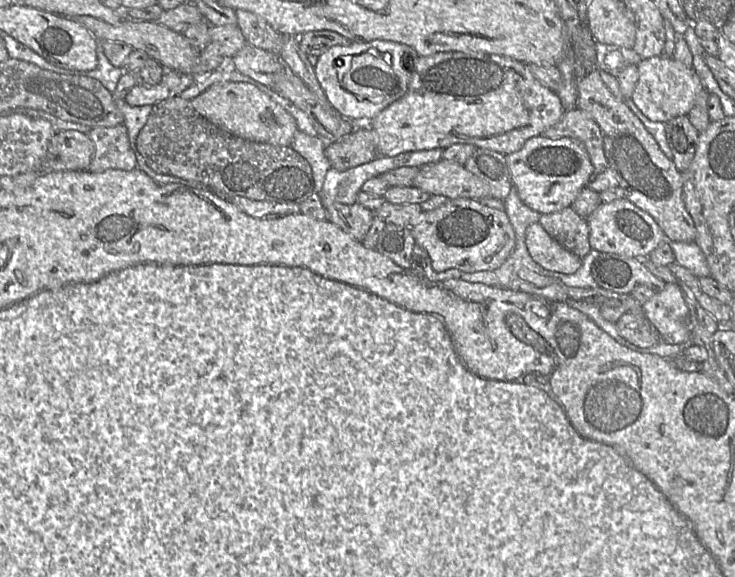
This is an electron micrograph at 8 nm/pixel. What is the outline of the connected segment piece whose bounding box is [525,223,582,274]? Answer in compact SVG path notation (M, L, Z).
M539 223L528 226L525 244L531 258L548 271L573 274L582 264L582 258L551 238Z

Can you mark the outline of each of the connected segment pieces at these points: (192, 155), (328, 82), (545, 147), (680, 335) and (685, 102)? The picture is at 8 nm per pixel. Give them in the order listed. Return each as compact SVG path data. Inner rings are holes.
M179 96L163 100L152 107L147 122L135 140L134 151L153 171L200 182L229 197L245 197L254 201L300 205L314 193L311 166L291 146L276 146L234 136L202 117L193 108L191 100Z
M373 40L337 45L315 61L315 75L333 109L354 123L370 122L408 89L417 52L410 46L393 41Z
M542 135L528 139L522 148L505 155L512 186L530 209L549 214L569 207L592 174L593 167L584 145L573 138L551 139Z
M665 283L663 290L655 292L650 300L642 304L642 309L661 342L690 343L690 330L687 324L689 308L677 283Z
M664 55L641 60L638 65L639 77L631 100L641 113L654 122L687 115L695 104L697 95L703 88L701 79L693 68L688 68Z

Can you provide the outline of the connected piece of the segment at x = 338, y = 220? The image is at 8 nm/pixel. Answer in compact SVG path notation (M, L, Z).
M334 202L325 210L328 221L340 227L359 242L365 238L374 218L374 212L357 202L352 205Z

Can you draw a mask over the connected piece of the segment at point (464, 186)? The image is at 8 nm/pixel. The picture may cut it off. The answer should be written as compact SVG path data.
M442 159L419 168L413 186L430 195L472 200L491 197L490 187L456 162Z

